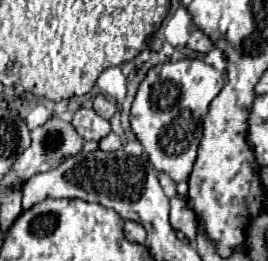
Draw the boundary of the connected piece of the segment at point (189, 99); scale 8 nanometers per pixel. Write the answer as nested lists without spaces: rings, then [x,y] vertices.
[[[200,58],[164,62],[152,68],[140,84],[132,102],[132,132],[142,142],[154,168],[166,172],[172,182],[182,182],[190,176],[204,134],[202,122],[208,114],[210,102],[220,94],[222,86],[224,76]]]

